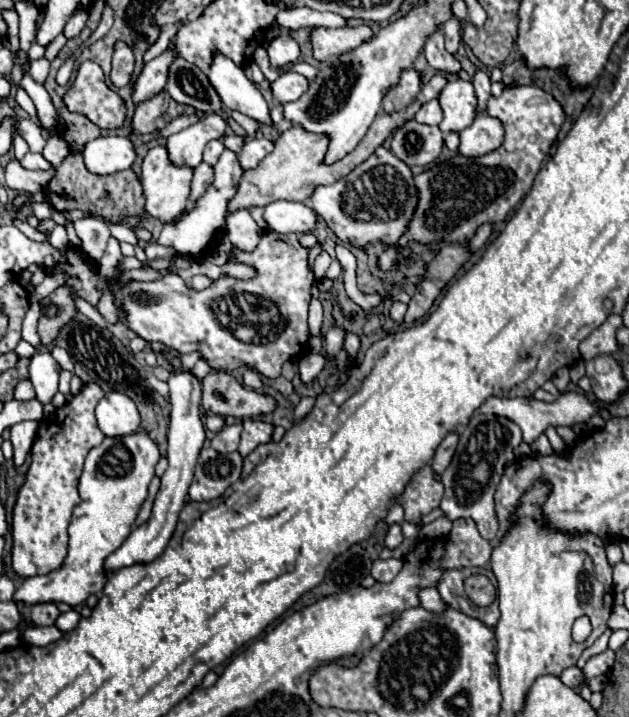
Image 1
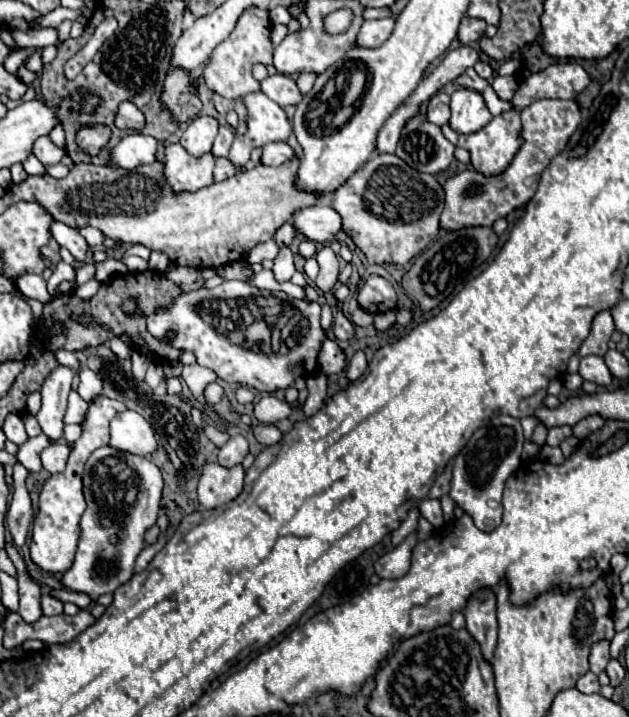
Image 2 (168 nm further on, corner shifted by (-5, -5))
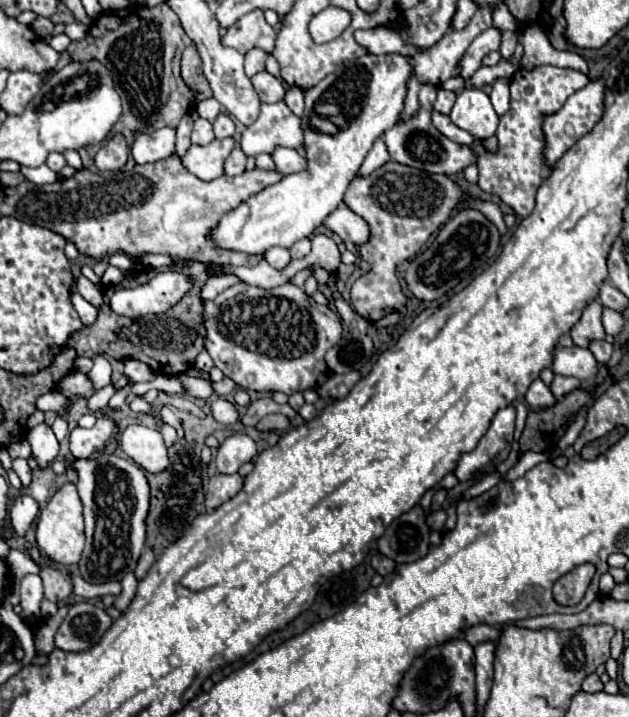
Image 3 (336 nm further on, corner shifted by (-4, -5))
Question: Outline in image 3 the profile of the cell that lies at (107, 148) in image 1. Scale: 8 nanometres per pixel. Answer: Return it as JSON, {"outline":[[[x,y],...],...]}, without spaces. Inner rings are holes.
{"outline":[[[162,127],[158,131],[140,133],[132,145],[132,157],[136,163],[154,163],[160,159],[166,159],[174,153],[176,143],[176,131],[172,127]]]}

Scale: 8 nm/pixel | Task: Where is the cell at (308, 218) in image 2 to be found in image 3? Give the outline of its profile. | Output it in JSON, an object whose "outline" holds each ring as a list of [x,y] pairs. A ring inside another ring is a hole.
{"outline":[[[346,205],[338,207],[336,211],[332,211],[332,213],[328,215],[328,219],[326,219],[324,225],[326,225],[330,231],[334,231],[336,235],[340,235],[344,243],[352,241],[354,245],[362,245],[362,243],[366,243],[368,237],[370,237],[368,223],[366,223],[360,215],[352,213]]]}

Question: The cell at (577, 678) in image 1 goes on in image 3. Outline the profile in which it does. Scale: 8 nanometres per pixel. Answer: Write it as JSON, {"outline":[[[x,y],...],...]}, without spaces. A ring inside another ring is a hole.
{"outline":[[[596,673],[588,675],[584,679],[584,683],[582,683],[582,691],[586,691],[586,693],[598,693],[602,689],[604,689],[604,685],[602,685],[602,681],[600,681],[600,677]]]}

